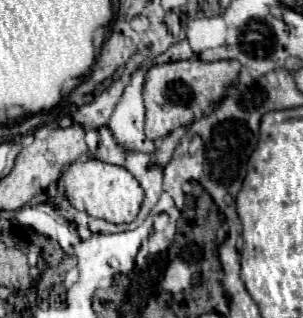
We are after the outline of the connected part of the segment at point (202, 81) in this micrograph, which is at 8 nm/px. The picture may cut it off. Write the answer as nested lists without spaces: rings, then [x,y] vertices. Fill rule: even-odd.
[[[200,58],[156,64],[148,70],[144,80],[144,106],[146,106],[146,136],[150,140],[170,134],[178,126],[188,126],[190,122],[202,118],[212,104],[222,96],[222,92],[234,84],[240,74],[240,62],[220,60],[202,62]]]

